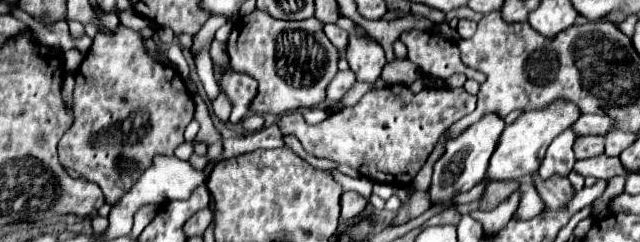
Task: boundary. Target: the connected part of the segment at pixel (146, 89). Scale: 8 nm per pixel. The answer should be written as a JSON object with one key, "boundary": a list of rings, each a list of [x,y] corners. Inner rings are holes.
{"boundary":[[[121,25],[113,37],[97,33],[83,63],[75,71],[73,115],[73,125],[59,141],[61,163],[81,173],[87,181],[97,183],[107,203],[113,205],[117,197],[123,197],[133,187],[133,181],[141,177],[155,155],[173,155],[175,147],[185,141],[183,131],[195,117],[195,103],[179,73],[159,61],[155,67],[155,59],[147,55],[141,35]]]}

